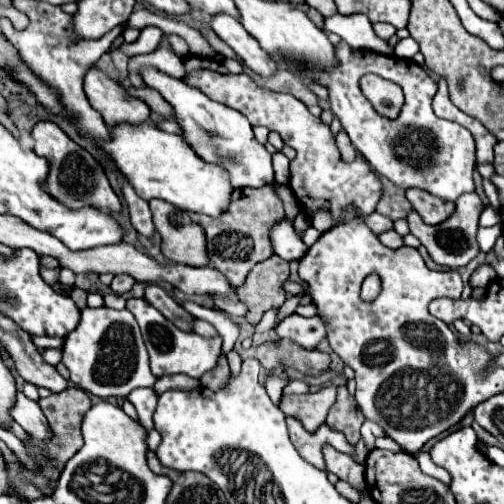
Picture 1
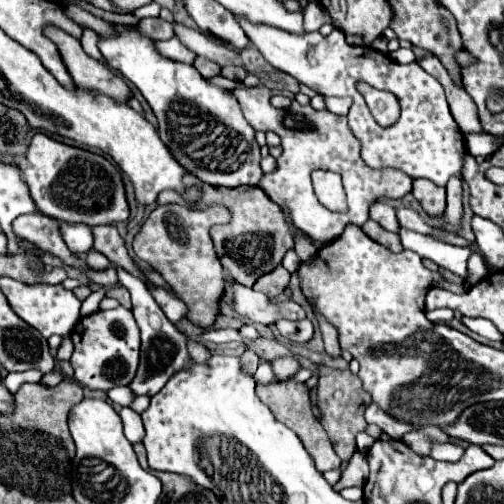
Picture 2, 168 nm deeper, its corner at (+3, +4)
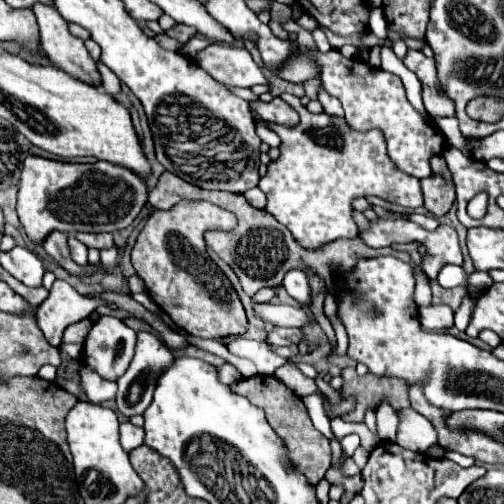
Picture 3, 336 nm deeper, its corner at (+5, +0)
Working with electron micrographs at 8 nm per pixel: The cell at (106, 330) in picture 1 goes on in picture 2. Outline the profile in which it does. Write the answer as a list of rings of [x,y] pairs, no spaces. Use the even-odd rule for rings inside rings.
[[[115,307],[111,311],[97,311],[83,317],[71,333],[75,351],[71,365],[75,369],[75,381],[89,389],[109,391],[117,385],[129,385],[135,377],[139,365],[139,327],[133,313],[125,307]]]

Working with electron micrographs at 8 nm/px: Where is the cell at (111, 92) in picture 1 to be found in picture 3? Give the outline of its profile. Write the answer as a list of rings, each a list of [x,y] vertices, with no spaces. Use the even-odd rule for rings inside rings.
[[[35,5],[33,11],[35,11],[37,23],[39,23],[39,31],[41,31],[41,47],[47,55],[47,59],[51,61],[51,65],[69,73],[75,79],[81,79],[81,81],[93,85],[93,87],[101,87],[103,81],[101,81],[101,73],[97,71],[97,63],[87,53],[83,41],[69,33],[67,21],[59,15],[59,11],[55,7],[45,7],[45,5]]]

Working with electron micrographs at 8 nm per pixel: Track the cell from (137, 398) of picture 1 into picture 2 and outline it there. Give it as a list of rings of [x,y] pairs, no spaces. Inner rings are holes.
[[[113,387],[113,389],[109,389],[107,391],[107,397],[113,401],[113,403],[119,403],[119,405],[131,405],[131,401],[133,401],[133,393],[131,393],[131,389],[127,389],[127,387]]]

